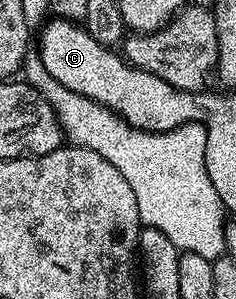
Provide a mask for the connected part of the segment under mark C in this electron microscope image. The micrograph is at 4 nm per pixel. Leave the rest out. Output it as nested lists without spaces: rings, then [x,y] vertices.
[[[52,17],[39,28],[38,34],[40,60],[54,81],[82,97],[90,97],[103,107],[109,107],[130,126],[143,131],[169,131],[171,127],[181,127],[189,122],[190,116],[200,115],[193,92],[174,89],[166,81],[156,79],[154,73],[132,66],[123,54],[94,41],[79,22]]]

